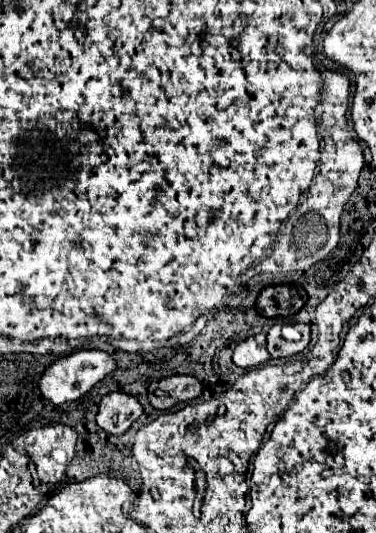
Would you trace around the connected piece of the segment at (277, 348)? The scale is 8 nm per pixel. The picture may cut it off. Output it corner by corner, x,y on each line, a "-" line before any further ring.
275,323
267,333
267,351
271,357
289,357
301,353
309,345
309,327
305,323
297,323
297,331
301,333
299,341
285,341
281,337
281,325

